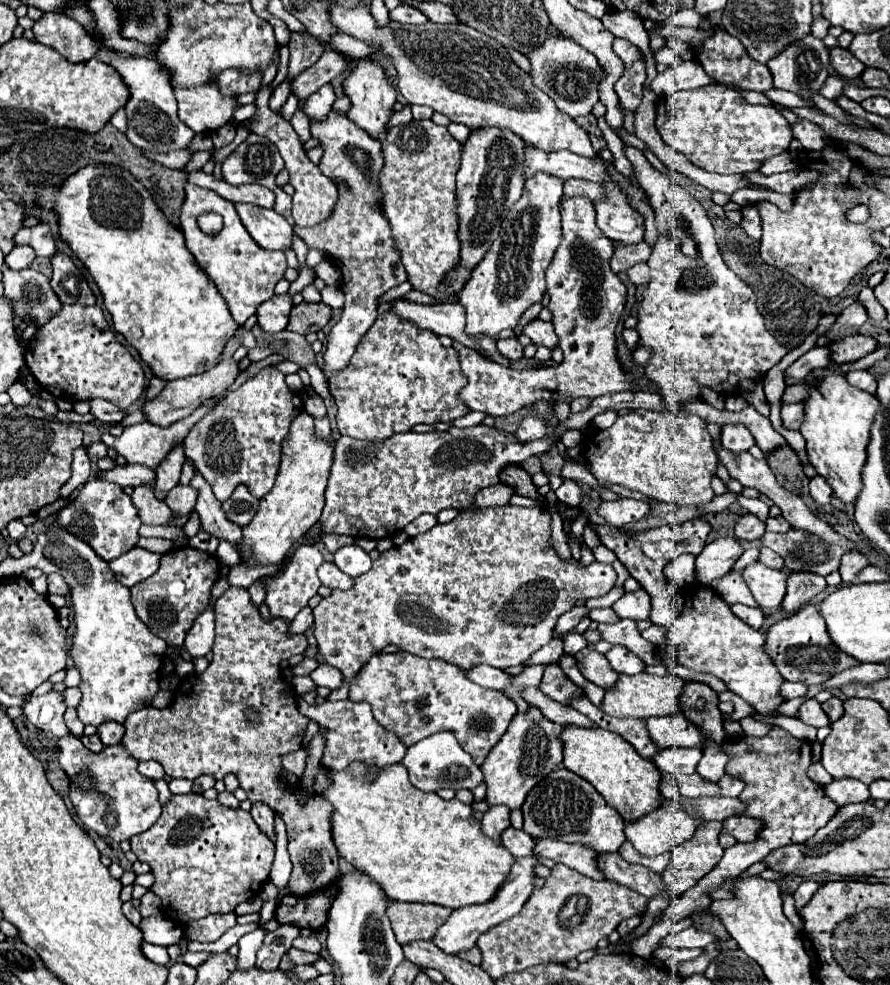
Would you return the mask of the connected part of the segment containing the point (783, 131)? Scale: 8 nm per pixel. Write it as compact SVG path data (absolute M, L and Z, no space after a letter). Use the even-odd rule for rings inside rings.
M716 83L664 97L658 103L656 129L666 145L684 153L696 167L724 175L758 171L766 159L784 153L794 139L792 127L780 111L750 105L740 91Z

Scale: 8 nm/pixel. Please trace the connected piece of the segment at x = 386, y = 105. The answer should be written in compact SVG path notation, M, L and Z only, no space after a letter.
M360 61L360 65L356 65L352 75L344 81L344 93L352 101L348 119L354 121L360 129L364 129L370 137L378 139L388 129L388 121L394 115L394 103L396 103L396 89L388 83L384 69L376 63Z

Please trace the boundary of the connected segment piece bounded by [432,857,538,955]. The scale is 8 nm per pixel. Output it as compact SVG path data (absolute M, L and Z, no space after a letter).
M524 857L524 859L516 859L516 863L512 865L506 881L500 885L500 889L496 891L496 895L484 903L484 905L466 905L466 907L458 907L452 911L452 915L448 917L448 921L438 929L436 937L432 939L432 943L436 943L442 951L456 955L458 951L470 949L476 945L476 939L488 931L490 927L502 923L504 919L510 919L512 915L516 915L522 905L528 901L530 893L534 891L532 885L532 877L534 877L534 865L538 863L536 857Z

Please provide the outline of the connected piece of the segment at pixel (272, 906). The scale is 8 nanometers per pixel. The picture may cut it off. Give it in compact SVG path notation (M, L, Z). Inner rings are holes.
M277 900L266 901L263 903L262 908L260 910L260 928L264 929L264 924L273 919L275 915L275 910L277 907Z

